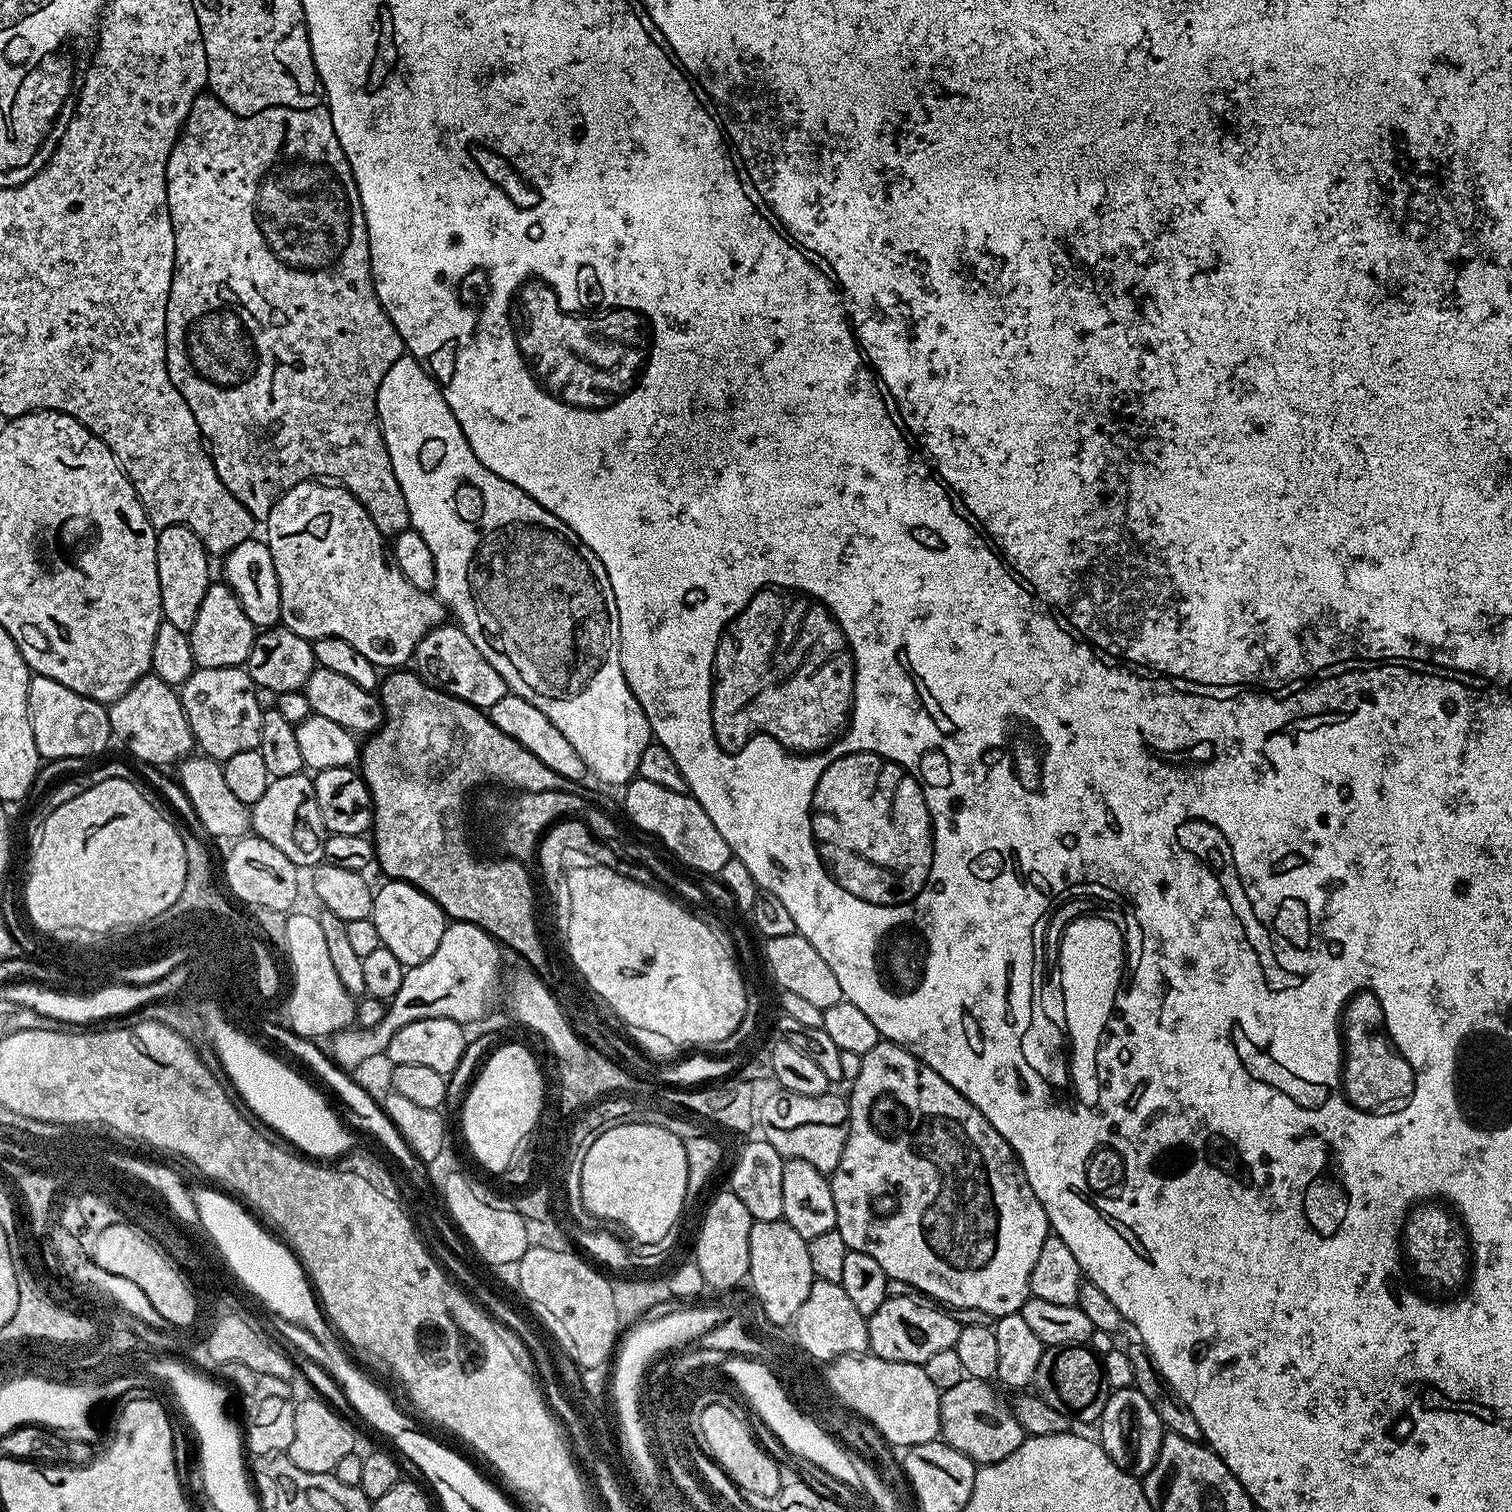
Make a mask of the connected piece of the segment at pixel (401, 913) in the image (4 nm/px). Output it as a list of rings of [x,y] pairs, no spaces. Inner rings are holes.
[[[401,880],[384,882],[381,888],[375,889],[370,918],[378,930],[382,947],[390,950],[390,954],[394,954],[394,958],[398,958],[398,962],[407,967],[418,966],[434,954],[446,927],[444,911],[426,893],[418,891],[413,884],[402,883]]]

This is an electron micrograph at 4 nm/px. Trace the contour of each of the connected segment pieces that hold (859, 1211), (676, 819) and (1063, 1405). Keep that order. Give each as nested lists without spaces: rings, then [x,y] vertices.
[[[881,1039],[880,1043],[874,1046],[874,1050],[862,1056],[862,1070],[858,1070],[858,1078],[851,1081],[850,1088],[852,1093],[847,1093],[846,1096],[848,1102],[846,1146],[842,1150],[838,1166],[830,1174],[836,1215],[834,1230],[842,1234],[842,1242],[846,1242],[849,1252],[870,1254],[870,1258],[875,1258],[878,1266],[886,1270],[888,1278],[908,1282],[917,1293],[949,1309],[986,1310],[986,1314],[990,1314],[993,1318],[1019,1312],[1020,1307],[1030,1298],[1028,1291],[1030,1270],[1034,1270],[1034,1262],[1038,1262],[1042,1242],[1046,1242],[1050,1234],[1050,1225],[1042,1202],[1038,1202],[1038,1194],[1034,1194],[1024,1173],[1024,1167],[1020,1165],[1020,1159],[1016,1157],[1016,1152],[1008,1145],[1006,1138],[1002,1138],[1002,1134],[998,1134],[998,1130],[990,1126],[988,1119],[961,1092],[954,1090],[954,1086],[950,1086],[946,1078],[942,1078],[928,1064],[923,1064],[913,1052],[907,1052],[901,1044],[893,1044],[891,1040]]]
[[[639,778],[633,779],[623,792],[625,814],[642,831],[657,836],[681,860],[679,863],[685,869],[693,868],[696,872],[705,872],[706,875],[715,877],[722,866],[733,859],[726,838],[722,838],[722,834],[718,834],[718,826],[710,822],[710,814],[706,814],[706,810],[702,810],[700,803],[688,792],[666,790],[666,786],[654,786],[654,782]]]
[[[1062,1344],[1045,1347],[1042,1362],[1038,1362],[1038,1374],[1034,1385],[1035,1395],[1054,1406],[1058,1414],[1066,1414],[1070,1422],[1081,1420],[1088,1424],[1099,1421],[1102,1410],[1108,1401],[1110,1387],[1104,1376],[1104,1365],[1101,1357],[1083,1344]]]

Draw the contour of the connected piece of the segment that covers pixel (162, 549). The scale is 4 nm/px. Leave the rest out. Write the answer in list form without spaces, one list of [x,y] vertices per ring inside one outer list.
[[[175,524],[157,531],[156,557],[164,620],[170,626],[178,626],[178,630],[188,632],[194,626],[194,618],[198,618],[198,606],[202,606],[202,598],[206,598],[206,590],[210,583],[208,577],[210,554],[204,548],[198,534],[194,534],[194,530]]]

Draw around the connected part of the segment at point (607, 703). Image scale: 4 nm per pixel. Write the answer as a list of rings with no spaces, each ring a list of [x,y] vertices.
[[[400,356],[398,362],[394,362],[390,370],[386,370],[386,378],[382,378],[376,395],[376,420],[378,428],[380,424],[381,434],[384,435],[382,446],[388,452],[394,478],[398,478],[398,486],[402,486],[402,498],[406,498],[406,510],[410,510],[410,525],[418,534],[422,534],[426,546],[430,546],[430,554],[434,554],[434,595],[443,602],[451,615],[452,612],[456,615],[455,623],[466,634],[466,638],[474,642],[478,654],[482,654],[482,658],[486,658],[486,662],[490,662],[490,666],[494,666],[494,670],[502,674],[509,693],[526,698],[530,706],[542,710],[542,714],[546,714],[546,718],[550,718],[550,722],[554,722],[554,726],[562,730],[566,742],[570,742],[570,746],[574,746],[576,753],[584,759],[584,767],[589,773],[593,772],[604,784],[627,785],[636,776],[638,758],[642,758],[642,750],[646,750],[646,746],[653,743],[654,737],[650,722],[624,677],[620,661],[618,602],[614,602],[614,590],[610,590],[610,578],[598,554],[594,554],[594,550],[590,550],[590,546],[586,546],[582,538],[578,538],[578,534],[574,534],[574,530],[566,526],[566,522],[554,518],[550,510],[534,502],[530,494],[518,490],[518,486],[506,482],[506,478],[498,478],[498,474],[486,470],[486,466],[478,462],[474,450],[470,450],[470,442],[466,442],[466,434],[462,434],[462,426],[458,426],[458,418],[454,418],[442,394],[440,385],[413,356]]]

